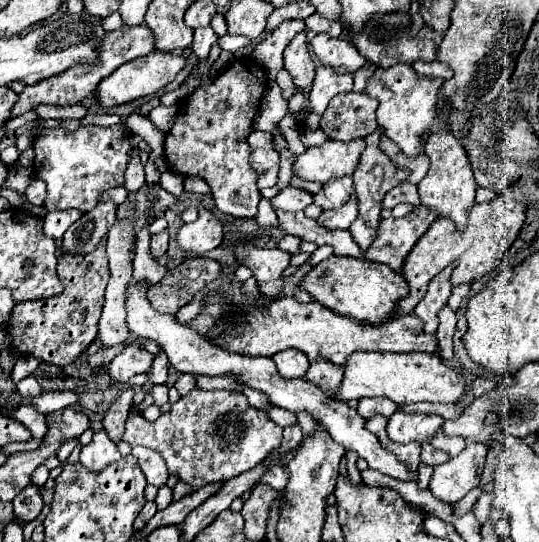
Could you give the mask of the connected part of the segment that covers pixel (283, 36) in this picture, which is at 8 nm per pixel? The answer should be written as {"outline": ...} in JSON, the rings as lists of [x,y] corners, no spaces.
{"outline":[[[287,20],[265,42],[255,46],[251,58],[257,64],[263,66],[263,70],[267,72],[267,76],[271,80],[283,68],[283,50],[285,50],[285,46],[293,40],[293,36],[297,36],[303,30],[305,30],[303,20]]]}

